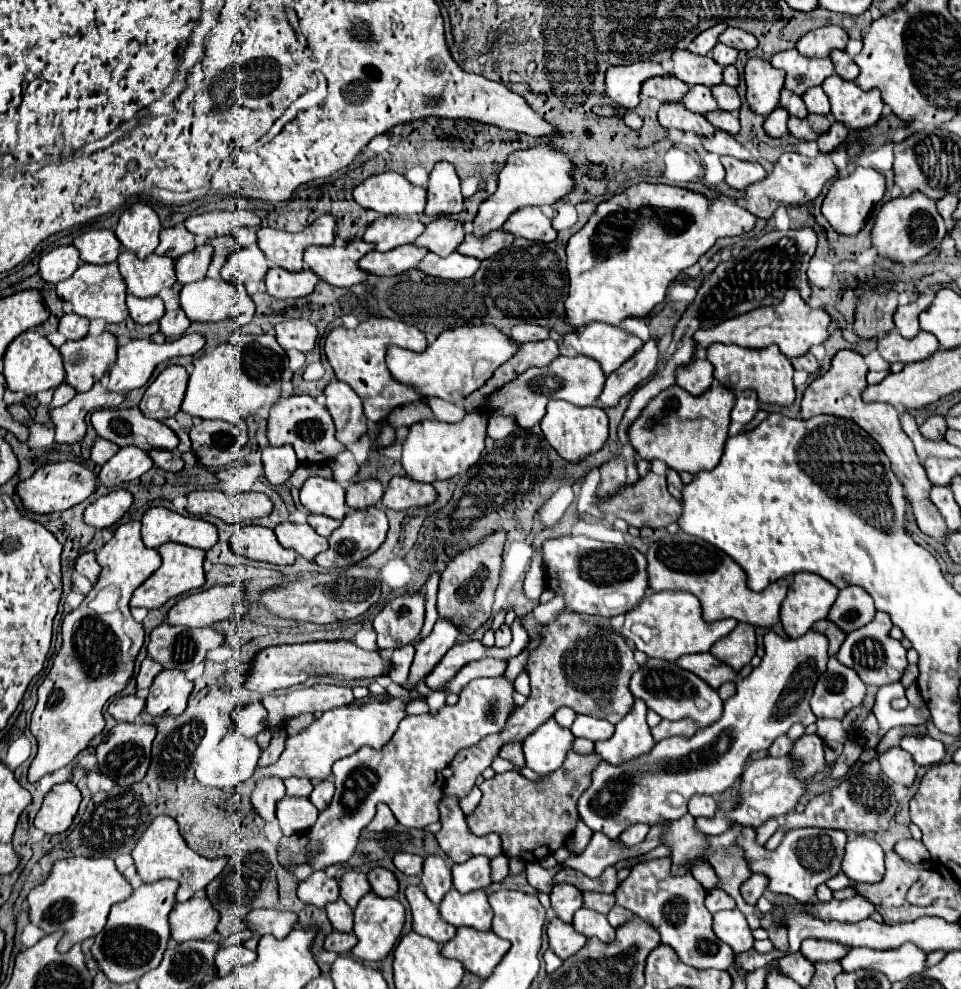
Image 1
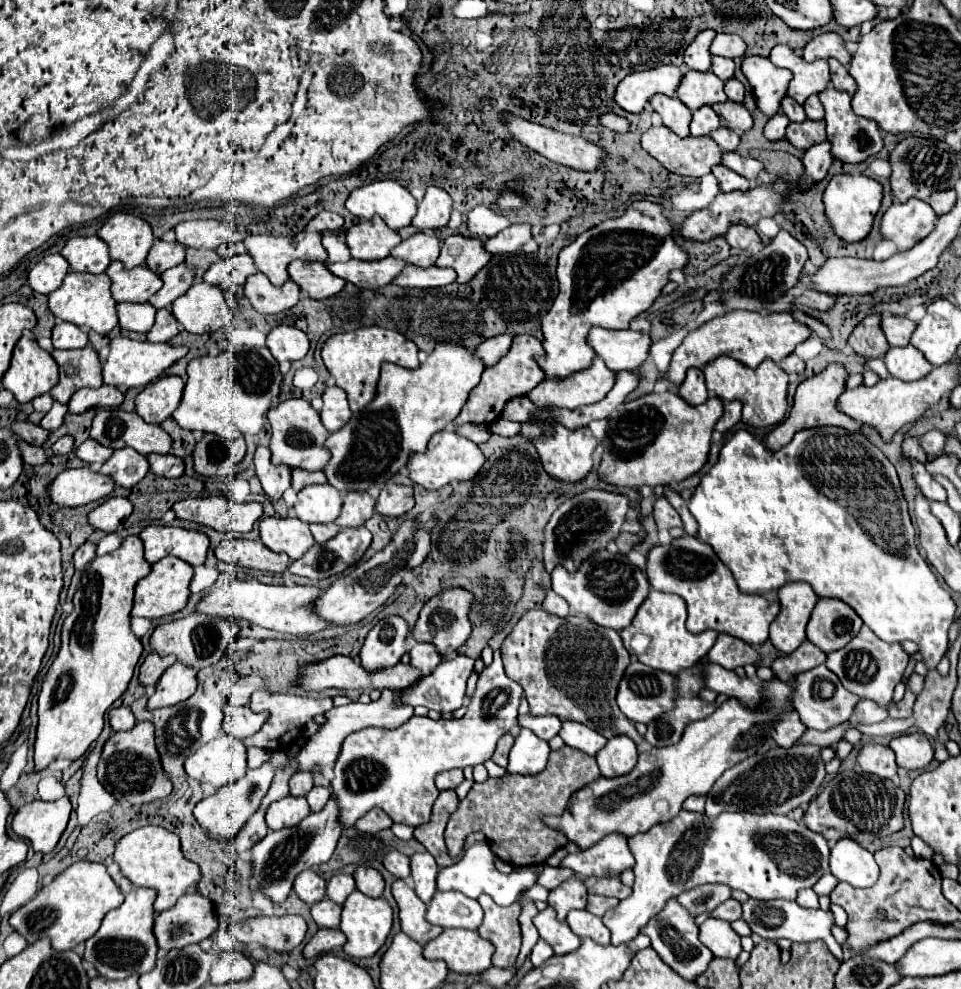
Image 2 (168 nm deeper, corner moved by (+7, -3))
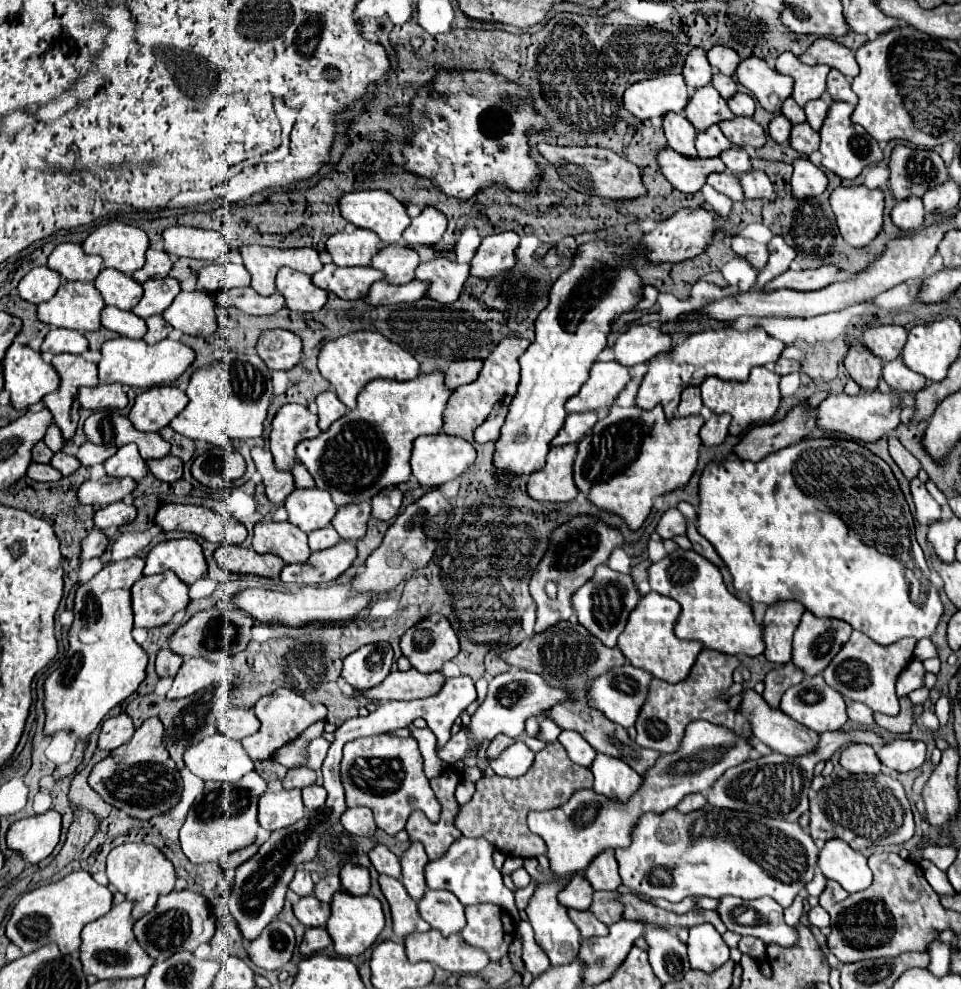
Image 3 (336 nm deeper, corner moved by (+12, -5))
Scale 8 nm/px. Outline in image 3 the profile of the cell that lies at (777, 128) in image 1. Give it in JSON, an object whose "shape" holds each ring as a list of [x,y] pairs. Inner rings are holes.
{"shape":[[[777,115],[777,117],[769,123],[769,135],[771,135],[773,141],[785,143],[785,141],[789,139],[789,135],[791,135],[791,127],[793,127],[793,125],[787,121],[785,115]]]}

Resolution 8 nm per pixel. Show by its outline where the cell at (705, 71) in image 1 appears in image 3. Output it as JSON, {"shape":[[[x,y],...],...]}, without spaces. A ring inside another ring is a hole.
{"shape":[[[707,85],[707,87],[695,91],[691,101],[687,103],[685,117],[693,123],[693,127],[697,131],[707,131],[711,125],[733,119],[735,115],[731,113],[727,101],[723,101],[723,97],[719,97],[717,89],[713,85]]]}

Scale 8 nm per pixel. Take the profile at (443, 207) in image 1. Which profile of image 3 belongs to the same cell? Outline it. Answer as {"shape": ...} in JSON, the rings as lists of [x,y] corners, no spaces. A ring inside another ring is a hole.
{"shape":[[[425,207],[419,217],[411,221],[411,225],[403,233],[403,243],[407,247],[419,247],[419,245],[437,245],[447,229],[447,219],[441,211],[433,207]]]}

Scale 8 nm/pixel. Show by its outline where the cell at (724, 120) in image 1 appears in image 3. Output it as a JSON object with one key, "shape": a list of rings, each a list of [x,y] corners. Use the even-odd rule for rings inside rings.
{"shape":[[[731,147],[729,153],[721,153],[721,161],[725,163],[725,167],[729,171],[733,171],[735,175],[743,175],[747,171],[751,171],[751,159],[747,155],[745,149],[739,147]]]}

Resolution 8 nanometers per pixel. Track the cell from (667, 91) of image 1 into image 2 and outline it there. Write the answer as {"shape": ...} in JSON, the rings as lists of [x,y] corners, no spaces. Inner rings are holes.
{"shape":[[[652,95],[650,105],[662,117],[664,125],[670,127],[676,135],[680,135],[680,137],[690,135],[688,123],[692,119],[692,111],[688,107],[684,107],[684,103],[680,103],[680,99],[668,97],[668,95]]]}

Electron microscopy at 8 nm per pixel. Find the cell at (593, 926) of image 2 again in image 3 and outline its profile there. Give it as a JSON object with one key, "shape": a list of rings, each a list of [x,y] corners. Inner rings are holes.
{"shape":[[[569,909],[569,917],[571,921],[579,927],[581,937],[597,937],[597,935],[605,935],[607,933],[607,925],[601,923],[589,909],[587,911],[579,911],[579,909]]]}

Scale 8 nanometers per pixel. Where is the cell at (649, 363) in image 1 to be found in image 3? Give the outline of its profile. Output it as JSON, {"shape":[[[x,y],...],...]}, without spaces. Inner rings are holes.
{"shape":[[[573,413],[567,415],[563,429],[559,431],[557,439],[551,441],[553,447],[561,447],[561,445],[569,445],[569,443],[577,443],[581,441],[581,437],[595,425],[597,415],[595,413]]]}

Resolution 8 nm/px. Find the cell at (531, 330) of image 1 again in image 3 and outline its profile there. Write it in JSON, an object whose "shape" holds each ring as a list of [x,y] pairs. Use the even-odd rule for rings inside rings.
{"shape":[[[463,359],[463,361],[451,363],[449,369],[445,371],[445,387],[455,391],[459,385],[471,383],[479,375],[481,363],[483,361],[479,361],[479,359]]]}

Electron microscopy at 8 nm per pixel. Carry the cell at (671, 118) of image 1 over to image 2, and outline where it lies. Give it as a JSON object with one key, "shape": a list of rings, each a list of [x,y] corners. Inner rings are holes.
{"shape":[[[658,125],[658,127],[650,127],[644,135],[642,135],[642,147],[652,155],[656,157],[666,169],[674,171],[674,173],[680,173],[680,175],[688,175],[688,177],[702,177],[706,173],[710,173],[710,169],[720,163],[720,147],[714,143],[712,137],[678,137],[672,129],[664,127],[664,125]]]}

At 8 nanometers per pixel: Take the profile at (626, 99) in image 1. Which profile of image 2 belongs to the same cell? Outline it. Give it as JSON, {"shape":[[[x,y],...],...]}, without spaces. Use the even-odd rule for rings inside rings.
{"shape":[[[660,65],[654,69],[630,73],[618,83],[614,101],[624,111],[640,113],[644,109],[644,103],[656,93],[676,97],[676,87],[680,85],[682,75],[684,75],[684,69],[674,65]]]}

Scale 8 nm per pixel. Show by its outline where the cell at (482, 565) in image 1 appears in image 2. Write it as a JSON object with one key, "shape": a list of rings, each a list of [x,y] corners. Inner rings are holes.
{"shape":[[[450,587],[438,595],[434,595],[420,611],[420,619],[416,621],[416,631],[414,637],[416,641],[428,641],[434,643],[436,649],[444,655],[448,647],[462,647],[466,643],[466,639],[472,633],[472,623],[470,623],[470,611],[472,611],[472,603],[474,603],[474,595],[464,589],[464,587]]]}

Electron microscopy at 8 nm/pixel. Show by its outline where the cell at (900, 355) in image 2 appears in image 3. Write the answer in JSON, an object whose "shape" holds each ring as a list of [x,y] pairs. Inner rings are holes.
{"shape":[[[901,357],[883,365],[883,379],[891,389],[901,391],[901,393],[917,393],[927,385],[927,379],[919,377],[919,373],[915,373],[911,369],[907,369],[903,365]]]}

